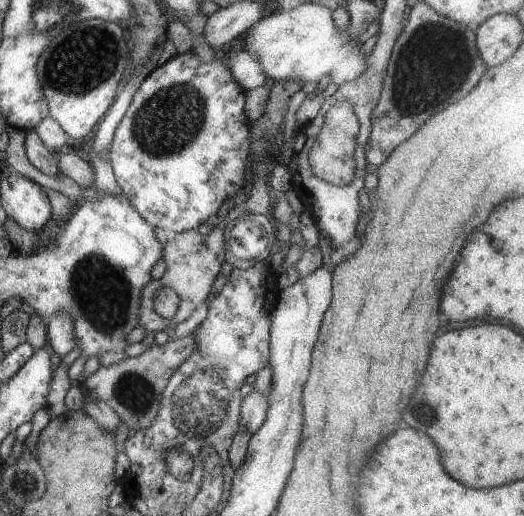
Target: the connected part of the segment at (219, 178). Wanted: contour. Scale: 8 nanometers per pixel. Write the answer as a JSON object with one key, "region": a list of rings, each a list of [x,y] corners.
{"region":[[[192,52],[186,54],[176,54],[162,65],[158,65],[153,69],[147,78],[141,83],[139,89],[131,101],[131,105],[125,113],[123,120],[119,123],[114,134],[112,147],[110,148],[111,167],[117,180],[117,184],[123,190],[123,194],[135,205],[135,209],[143,215],[143,219],[147,221],[154,229],[163,229],[169,236],[174,236],[185,231],[198,230],[201,224],[205,225],[205,221],[211,218],[211,215],[218,213],[219,207],[235,197],[239,191],[247,191],[248,183],[248,159],[250,155],[249,143],[251,143],[251,127],[250,120],[245,113],[245,101],[247,101],[246,90],[241,87],[231,75],[230,68],[223,63],[222,60],[214,60],[206,63],[199,59]]]}

